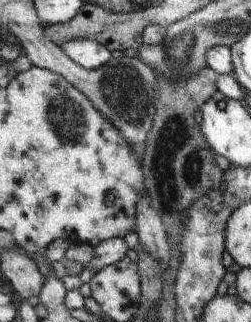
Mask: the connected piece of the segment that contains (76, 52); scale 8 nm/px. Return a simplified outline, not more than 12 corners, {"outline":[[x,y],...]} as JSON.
{"outline":[[72,39],[60,48],[72,62],[89,71],[112,58],[106,46]]}

